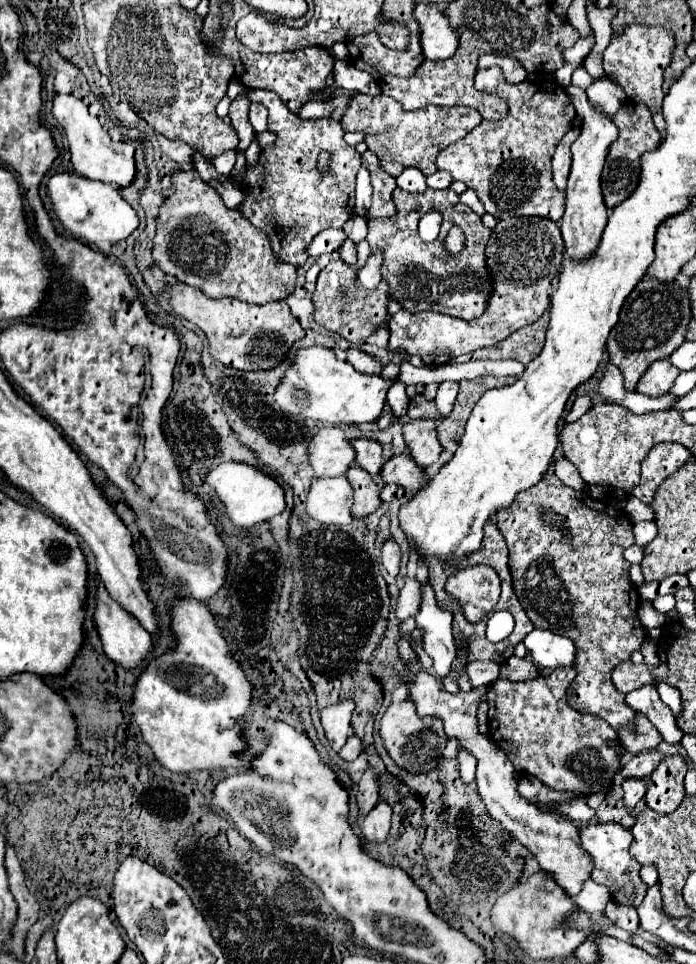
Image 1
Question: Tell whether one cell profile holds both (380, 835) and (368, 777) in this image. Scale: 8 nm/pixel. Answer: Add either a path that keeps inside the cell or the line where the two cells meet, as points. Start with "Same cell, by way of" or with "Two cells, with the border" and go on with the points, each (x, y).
Two cells, with the border (360, 822), (365, 816), (369, 815), (369, 812), (375, 808), (380, 799)

